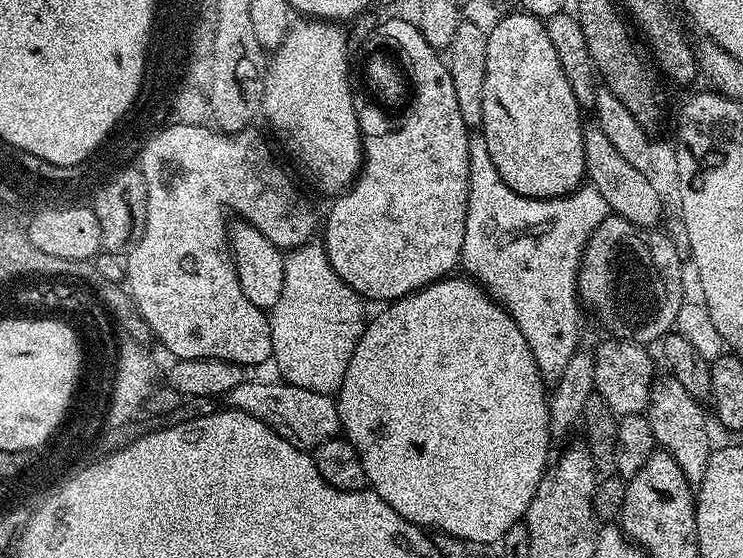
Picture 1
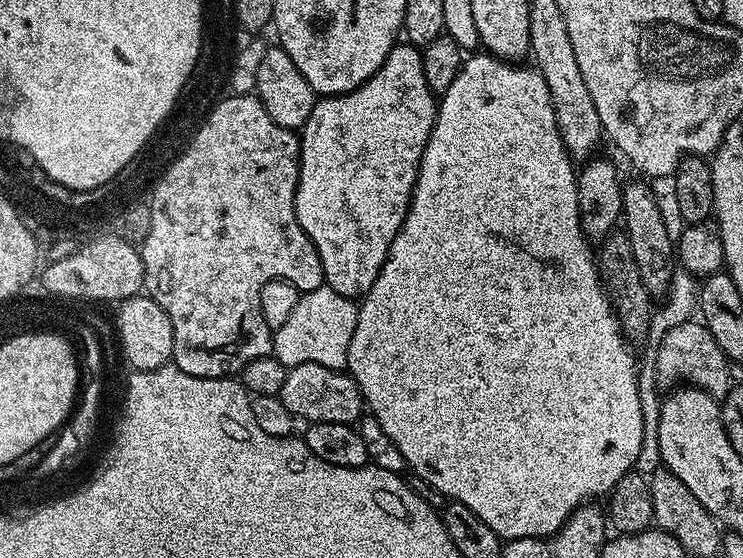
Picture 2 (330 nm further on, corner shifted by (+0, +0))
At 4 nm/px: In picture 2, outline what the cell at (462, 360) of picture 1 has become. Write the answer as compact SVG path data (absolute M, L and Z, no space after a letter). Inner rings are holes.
M472 54L465 59L458 70L458 78L454 78L453 84L450 85L450 90L446 90L439 97L436 124L432 127L432 133L426 142L424 153L420 159L418 178L412 191L412 201L408 207L404 225L398 230L398 234L390 246L388 257L378 274L378 278L374 278L374 286L370 286L370 290L359 301L358 326L354 326L354 338L350 338L346 371L349 376L354 378L354 382L360 388L367 411L376 417L376 420L382 426L382 430L386 430L386 435L390 438L390 442L394 442L394 446L398 446L398 450L402 450L405 465L410 469L410 472L412 468L413 474L418 479L425 480L434 491L448 496L444 498L449 501L462 506L470 506L470 510L474 510L474 514L478 514L478 518L482 518L482 522L486 522L486 526L490 526L490 530L494 530L494 534L498 534L501 541L507 542L518 538L534 538L535 536L551 538L568 521L575 508L595 501L597 499L595 496L600 496L600 498L607 497L612 487L627 472L633 471L635 464L632 463L639 458L640 451L644 448L644 404L640 401L640 376L636 373L636 360L632 357L631 350L628 349L630 347L629 341L620 330L620 320L617 318L615 310L612 309L612 301L609 300L607 291L601 281L598 260L594 255L593 245L588 237L585 236L580 225L578 186L576 185L578 168L572 159L572 155L568 153L566 146L562 142L562 134L556 121L556 114L550 96L550 86L546 84L546 78L542 78L542 74L535 67L520 68L524 66L516 62L501 60L499 56L491 54L476 55L480 54Z

